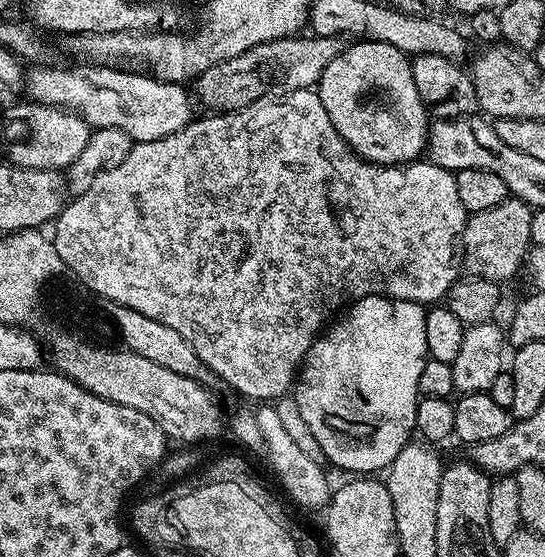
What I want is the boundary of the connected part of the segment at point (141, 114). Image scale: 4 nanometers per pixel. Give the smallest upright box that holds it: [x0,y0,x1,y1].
[24,64,196,142]

